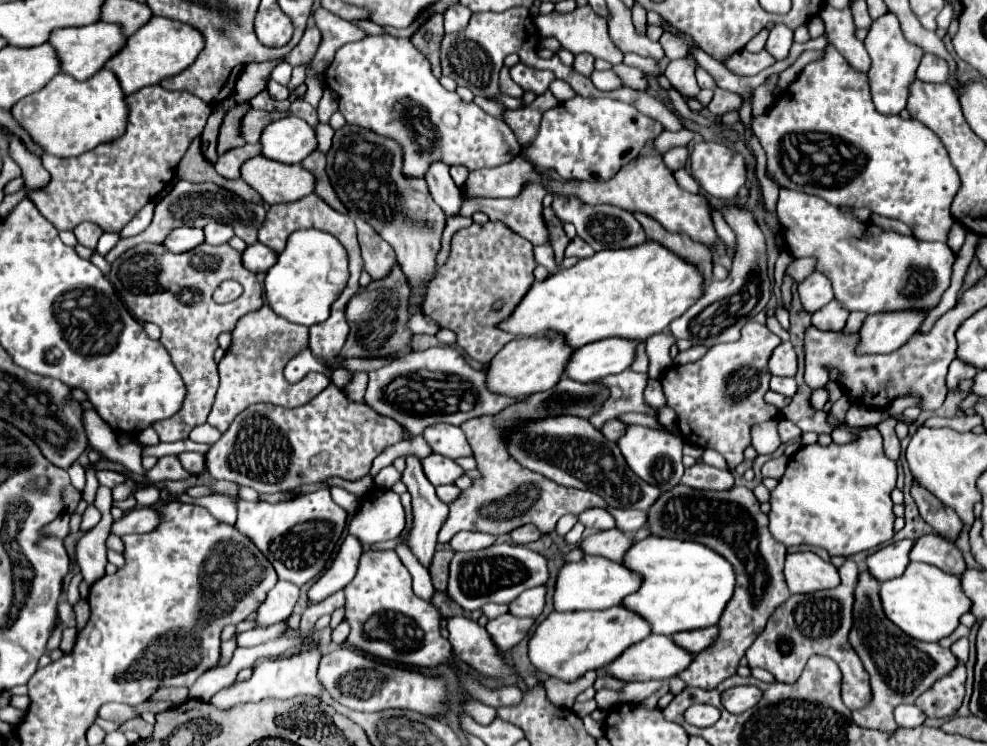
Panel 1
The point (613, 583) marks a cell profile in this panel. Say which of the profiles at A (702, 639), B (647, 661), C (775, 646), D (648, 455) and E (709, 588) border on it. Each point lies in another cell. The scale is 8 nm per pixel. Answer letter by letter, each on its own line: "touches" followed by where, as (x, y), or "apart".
A: apart
B: apart
C: apart
D: apart
E: touches (634, 573)

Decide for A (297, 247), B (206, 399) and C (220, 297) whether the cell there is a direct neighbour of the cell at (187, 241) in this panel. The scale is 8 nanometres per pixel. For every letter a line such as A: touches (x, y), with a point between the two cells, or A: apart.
A: apart
B: touches (183, 251)
C: apart

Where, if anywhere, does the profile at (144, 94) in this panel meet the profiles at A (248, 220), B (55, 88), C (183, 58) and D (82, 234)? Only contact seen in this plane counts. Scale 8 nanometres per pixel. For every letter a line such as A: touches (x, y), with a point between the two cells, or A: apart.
A: touches (170, 186)
B: touches (98, 144)
C: touches (142, 87)
D: touches (91, 222)

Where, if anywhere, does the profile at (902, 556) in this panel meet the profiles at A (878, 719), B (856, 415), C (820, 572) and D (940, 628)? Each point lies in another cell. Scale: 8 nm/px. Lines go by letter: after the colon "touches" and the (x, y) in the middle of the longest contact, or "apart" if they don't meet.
A: touches (871, 575)
B: apart
C: apart
D: touches (897, 575)

